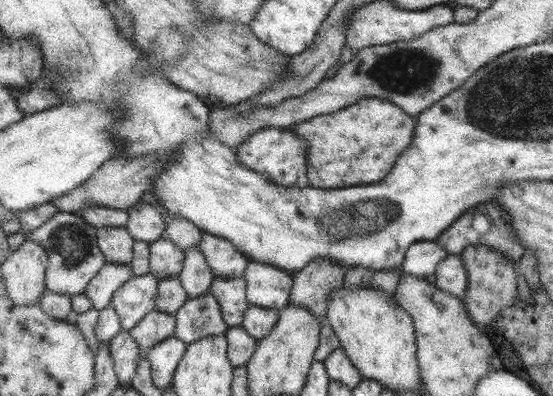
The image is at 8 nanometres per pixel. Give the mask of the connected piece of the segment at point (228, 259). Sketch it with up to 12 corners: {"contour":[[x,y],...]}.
{"contour":[[203,232],[197,247],[214,273],[244,276],[251,262],[232,241]]}

